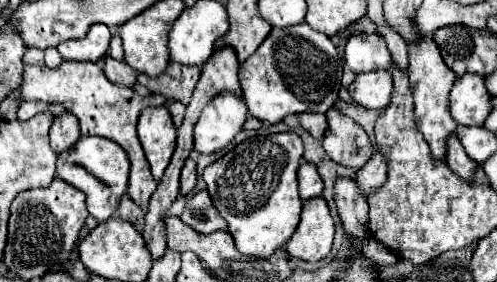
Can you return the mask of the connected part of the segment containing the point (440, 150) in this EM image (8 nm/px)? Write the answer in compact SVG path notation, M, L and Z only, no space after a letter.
M424 37L418 45L412 45L408 49L410 55L410 85L412 85L412 97L414 97L414 119L418 125L418 131L424 135L426 143L430 145L430 151L436 159L446 161L446 139L456 133L458 123L454 123L450 111L448 111L448 93L456 81L454 71L446 67L446 63L440 57L440 51L436 43L430 37Z

